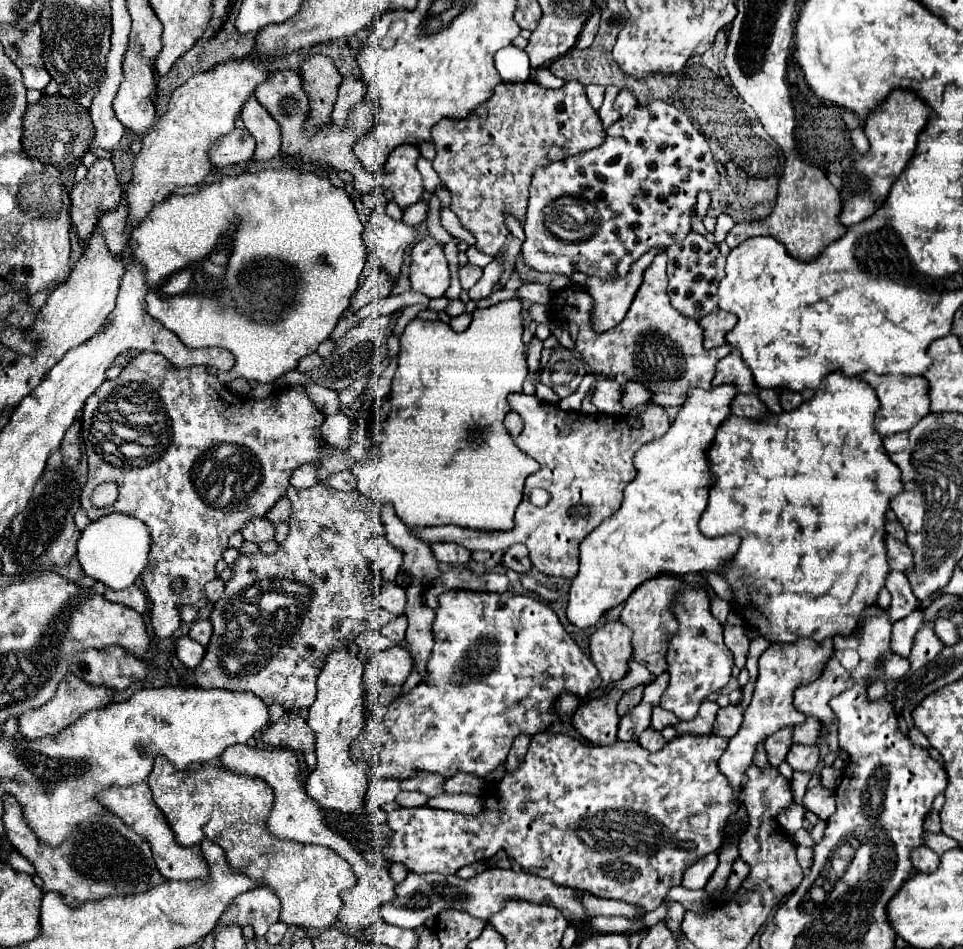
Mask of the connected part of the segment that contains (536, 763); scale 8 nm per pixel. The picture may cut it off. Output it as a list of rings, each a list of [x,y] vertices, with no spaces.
[[[540,732],[534,734],[528,746],[528,752],[522,760],[522,764],[514,770],[514,772],[506,772],[506,776],[496,784],[496,788],[492,792],[488,792],[484,796],[484,810],[478,812],[476,816],[472,814],[460,814],[460,812],[452,812],[452,810],[440,810],[440,808],[432,808],[432,806],[418,806],[418,808],[398,808],[394,812],[388,814],[388,826],[394,830],[394,836],[390,840],[390,846],[382,850],[382,854],[392,860],[392,862],[402,862],[408,866],[410,872],[442,872],[444,876],[454,874],[458,868],[480,862],[480,860],[490,860],[496,852],[504,850],[508,854],[508,858],[514,858],[526,872],[554,880],[554,884],[566,884],[570,888],[580,888],[580,890],[588,890],[600,898],[610,898],[610,900],[622,900],[628,904],[638,904],[642,906],[646,912],[658,908],[664,898],[666,892],[674,886],[680,886],[682,874],[688,866],[692,866],[698,858],[716,852],[722,844],[722,836],[724,836],[724,826],[730,814],[736,812],[736,798],[732,794],[732,788],[728,784],[728,780],[720,774],[716,762],[722,756],[722,752],[726,750],[728,740],[714,736],[714,734],[682,734],[672,738],[660,752],[646,752],[646,748],[642,748],[638,742],[616,742],[610,746],[590,746],[590,744],[582,744],[580,740],[574,740],[570,736],[564,734],[550,734],[550,732]]]

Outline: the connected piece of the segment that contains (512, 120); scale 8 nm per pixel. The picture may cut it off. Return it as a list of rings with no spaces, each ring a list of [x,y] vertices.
[[[502,82],[494,88],[494,96],[474,112],[474,116],[466,116],[466,120],[440,120],[432,128],[432,140],[436,146],[434,170],[438,172],[442,184],[448,188],[452,196],[450,210],[460,218],[462,226],[476,238],[476,248],[482,254],[496,256],[504,246],[508,228],[504,224],[502,214],[514,214],[520,222],[526,216],[528,202],[528,186],[536,168],[548,166],[556,160],[564,160],[578,152],[596,148],[604,142],[606,132],[602,128],[602,120],[590,102],[586,100],[584,86],[578,82],[566,82],[562,88],[542,88],[536,82]]]

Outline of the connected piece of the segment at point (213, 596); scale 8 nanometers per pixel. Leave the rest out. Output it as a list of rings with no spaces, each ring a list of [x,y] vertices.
[[[220,578],[208,582],[206,588],[204,588],[204,594],[206,594],[208,602],[216,602],[216,600],[222,598],[222,594],[224,594],[224,582],[222,582]]]

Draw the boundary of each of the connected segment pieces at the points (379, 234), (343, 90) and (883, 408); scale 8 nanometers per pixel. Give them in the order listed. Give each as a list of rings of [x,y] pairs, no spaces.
[[[374,210],[364,232],[364,240],[368,252],[378,256],[380,266],[392,278],[400,278],[404,252],[416,242],[416,232],[404,222],[392,220],[386,212]]]
[[[344,76],[342,84],[340,84],[340,90],[338,90],[338,100],[334,104],[334,112],[332,112],[332,120],[336,124],[344,124],[346,122],[346,116],[348,112],[364,100],[364,94],[366,94],[366,88],[364,84],[358,80],[358,76]]]
[[[864,372],[862,376],[876,390],[876,396],[880,400],[880,410],[876,420],[876,430],[882,432],[880,436],[890,436],[896,432],[910,430],[914,428],[914,424],[918,424],[918,420],[922,420],[922,416],[930,414],[930,398],[928,398],[930,386],[926,384],[926,380],[922,380],[922,376],[894,378],[894,376],[880,376],[874,372]]]

